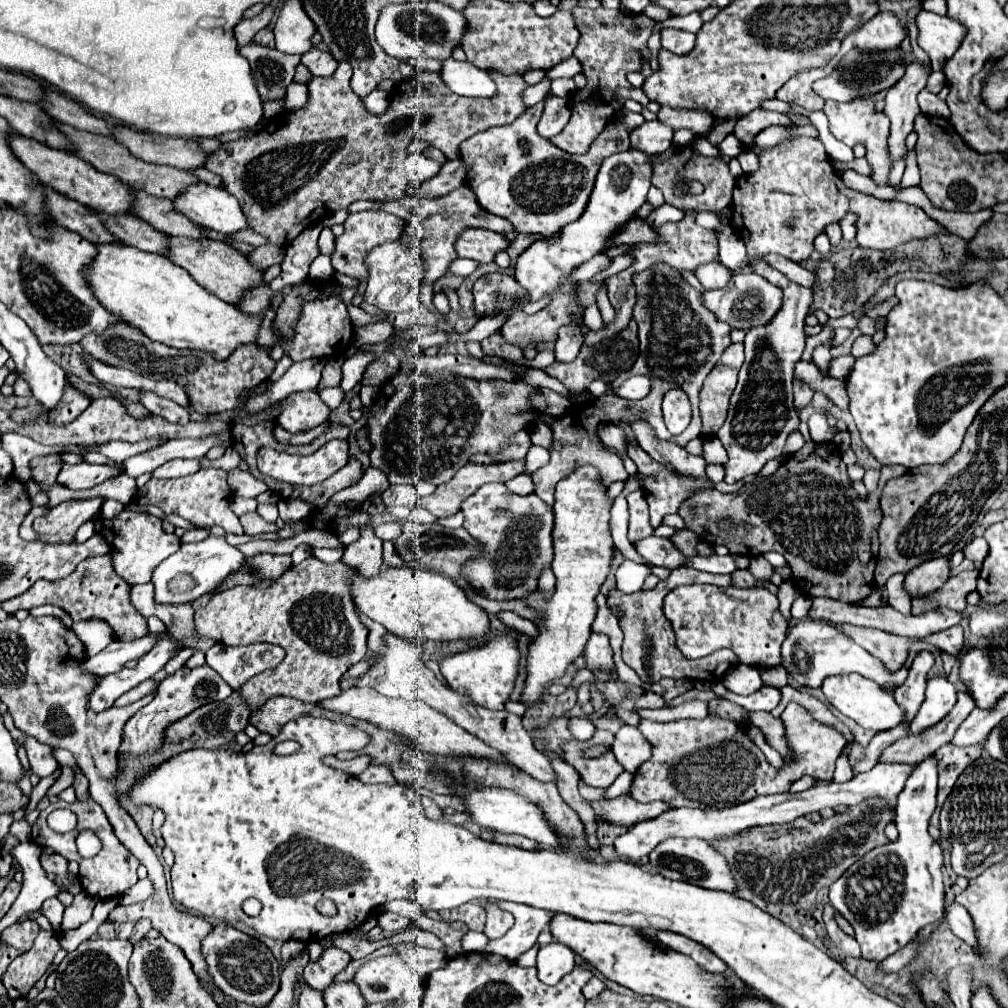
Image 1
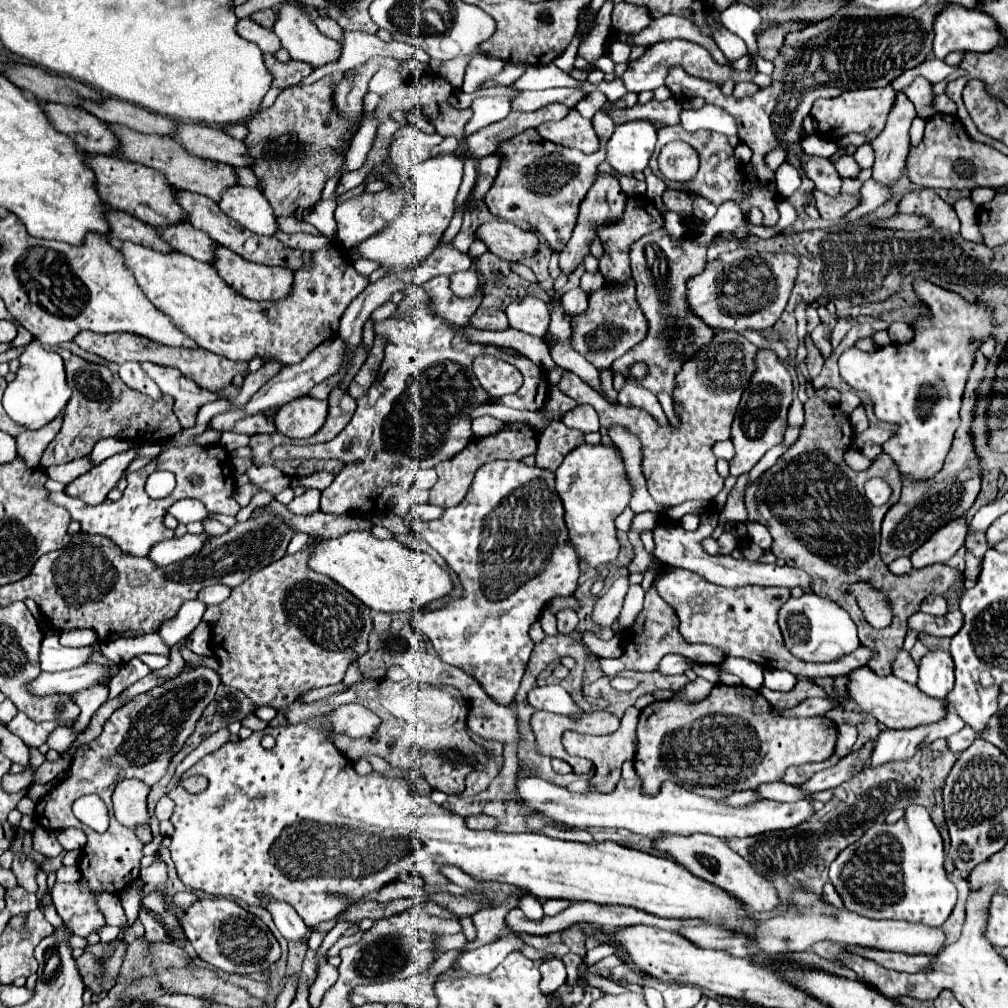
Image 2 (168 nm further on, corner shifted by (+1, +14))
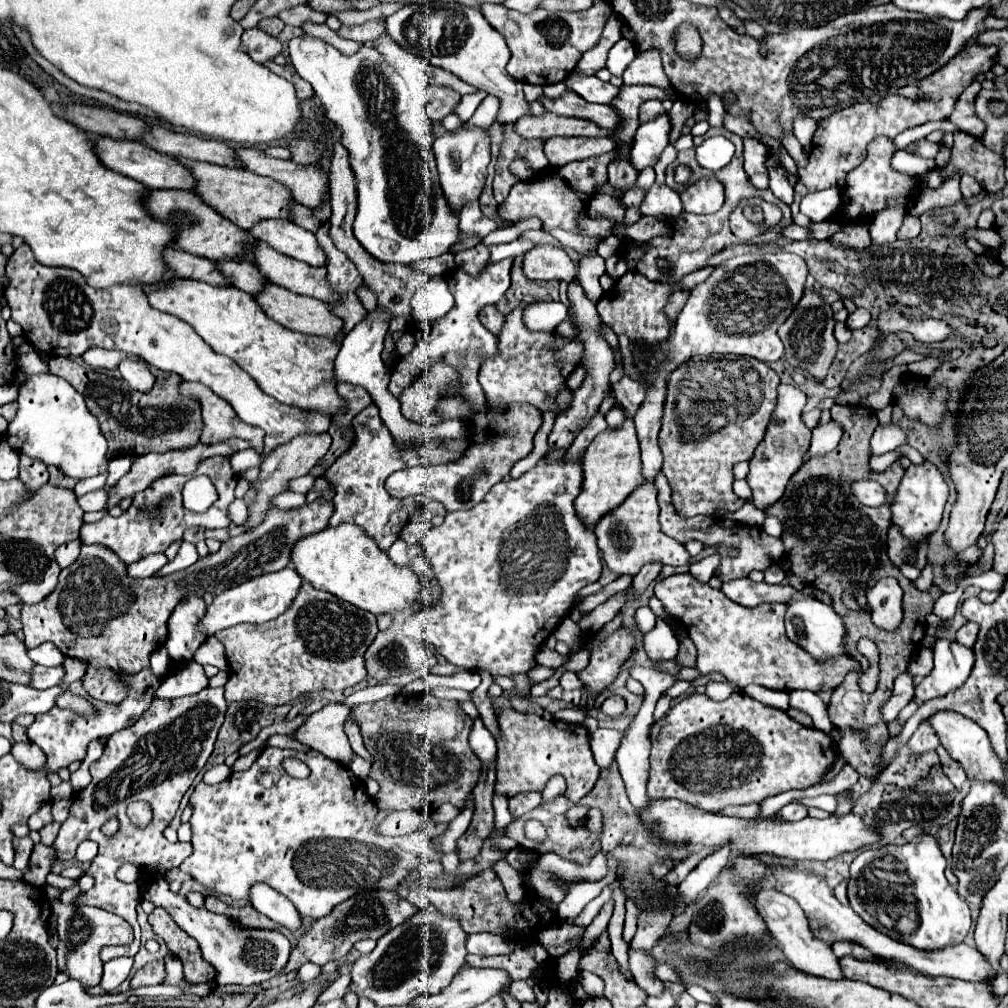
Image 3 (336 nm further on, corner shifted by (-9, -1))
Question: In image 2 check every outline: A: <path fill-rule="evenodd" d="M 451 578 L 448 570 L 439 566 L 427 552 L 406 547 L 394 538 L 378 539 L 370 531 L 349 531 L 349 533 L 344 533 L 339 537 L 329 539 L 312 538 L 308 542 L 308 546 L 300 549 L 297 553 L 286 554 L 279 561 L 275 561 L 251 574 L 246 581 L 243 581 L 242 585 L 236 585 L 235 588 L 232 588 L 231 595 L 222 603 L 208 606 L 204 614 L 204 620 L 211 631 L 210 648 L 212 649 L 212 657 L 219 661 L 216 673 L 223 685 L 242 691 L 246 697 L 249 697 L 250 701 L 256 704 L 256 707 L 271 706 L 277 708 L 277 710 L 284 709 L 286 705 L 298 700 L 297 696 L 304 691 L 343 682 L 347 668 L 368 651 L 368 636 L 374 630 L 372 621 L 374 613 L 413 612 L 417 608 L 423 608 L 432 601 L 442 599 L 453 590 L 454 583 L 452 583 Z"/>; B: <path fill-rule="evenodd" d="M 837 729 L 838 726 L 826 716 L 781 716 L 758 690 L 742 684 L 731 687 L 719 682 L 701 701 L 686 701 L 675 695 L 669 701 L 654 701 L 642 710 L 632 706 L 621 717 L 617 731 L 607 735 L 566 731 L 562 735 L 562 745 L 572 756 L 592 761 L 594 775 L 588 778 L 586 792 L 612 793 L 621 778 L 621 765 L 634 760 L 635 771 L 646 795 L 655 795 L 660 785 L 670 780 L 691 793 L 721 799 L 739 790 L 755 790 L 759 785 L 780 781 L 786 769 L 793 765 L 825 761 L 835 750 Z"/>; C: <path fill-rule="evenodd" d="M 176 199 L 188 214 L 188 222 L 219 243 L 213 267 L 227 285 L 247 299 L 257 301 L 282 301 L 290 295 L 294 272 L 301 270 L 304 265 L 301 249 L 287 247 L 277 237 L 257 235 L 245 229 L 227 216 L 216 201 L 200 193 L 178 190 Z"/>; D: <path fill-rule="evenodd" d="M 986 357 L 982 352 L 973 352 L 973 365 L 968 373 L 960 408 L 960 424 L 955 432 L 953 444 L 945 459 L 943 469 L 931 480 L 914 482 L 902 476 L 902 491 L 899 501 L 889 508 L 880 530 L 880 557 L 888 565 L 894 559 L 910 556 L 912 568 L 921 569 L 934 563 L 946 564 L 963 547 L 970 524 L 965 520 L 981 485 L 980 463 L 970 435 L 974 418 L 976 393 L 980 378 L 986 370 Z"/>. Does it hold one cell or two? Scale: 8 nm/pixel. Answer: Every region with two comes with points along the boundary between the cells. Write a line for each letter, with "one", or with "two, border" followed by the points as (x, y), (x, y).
A: two, border (308, 546), (306, 564), (313, 570), (326, 574), (354, 594), (368, 608), (372, 615)
B: two, border (640, 710), (635, 727), (637, 748), (634, 759)
C: two, border (219, 246), (226, 246), (252, 262), (269, 264), (271, 266), (283, 266), (293, 272)
D: two, border (964, 516), (951, 519), (943, 524), (909, 555)

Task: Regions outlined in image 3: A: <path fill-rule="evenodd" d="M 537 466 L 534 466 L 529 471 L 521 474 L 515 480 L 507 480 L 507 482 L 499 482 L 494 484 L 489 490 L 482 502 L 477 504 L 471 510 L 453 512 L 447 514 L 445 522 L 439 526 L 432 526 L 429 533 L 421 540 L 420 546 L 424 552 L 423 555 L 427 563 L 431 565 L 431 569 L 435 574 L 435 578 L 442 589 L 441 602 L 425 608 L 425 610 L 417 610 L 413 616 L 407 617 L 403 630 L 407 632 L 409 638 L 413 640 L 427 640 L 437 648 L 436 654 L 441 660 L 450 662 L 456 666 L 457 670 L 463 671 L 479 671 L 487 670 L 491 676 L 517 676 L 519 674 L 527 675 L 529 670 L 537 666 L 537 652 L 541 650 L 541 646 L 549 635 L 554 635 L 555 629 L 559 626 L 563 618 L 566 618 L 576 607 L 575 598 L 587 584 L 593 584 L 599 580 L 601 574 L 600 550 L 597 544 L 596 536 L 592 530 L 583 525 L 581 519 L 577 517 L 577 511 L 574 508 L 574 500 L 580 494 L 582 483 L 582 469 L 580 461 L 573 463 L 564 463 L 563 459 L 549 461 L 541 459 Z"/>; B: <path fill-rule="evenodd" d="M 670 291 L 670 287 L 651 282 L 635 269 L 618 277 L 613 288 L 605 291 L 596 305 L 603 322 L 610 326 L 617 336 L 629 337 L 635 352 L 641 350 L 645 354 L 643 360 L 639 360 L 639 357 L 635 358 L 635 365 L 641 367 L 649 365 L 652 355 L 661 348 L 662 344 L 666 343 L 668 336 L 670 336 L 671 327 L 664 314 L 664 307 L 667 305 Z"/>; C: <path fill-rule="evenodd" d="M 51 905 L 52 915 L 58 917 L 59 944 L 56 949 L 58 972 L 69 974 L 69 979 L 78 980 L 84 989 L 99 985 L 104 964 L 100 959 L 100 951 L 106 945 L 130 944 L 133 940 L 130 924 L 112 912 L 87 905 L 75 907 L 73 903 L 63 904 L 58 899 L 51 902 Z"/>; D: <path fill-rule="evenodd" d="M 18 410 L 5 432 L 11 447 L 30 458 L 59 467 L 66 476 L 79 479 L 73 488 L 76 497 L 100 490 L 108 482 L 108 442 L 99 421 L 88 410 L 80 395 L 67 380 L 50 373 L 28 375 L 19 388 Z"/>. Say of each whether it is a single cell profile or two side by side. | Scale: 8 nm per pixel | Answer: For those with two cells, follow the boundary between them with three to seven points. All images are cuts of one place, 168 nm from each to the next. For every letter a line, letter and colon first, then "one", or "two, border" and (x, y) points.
A: one
B: one
C: one
D: two, border (107, 471), (93, 475), (79, 479)

